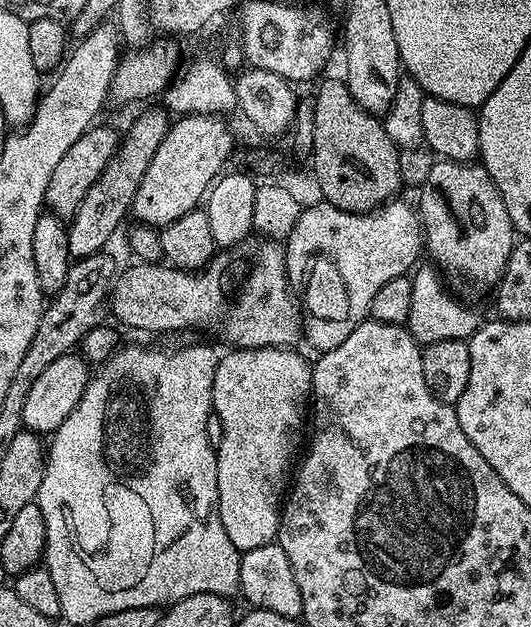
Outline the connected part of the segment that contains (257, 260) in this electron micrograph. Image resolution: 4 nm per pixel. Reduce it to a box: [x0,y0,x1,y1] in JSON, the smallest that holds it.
[108,235,304,350]

